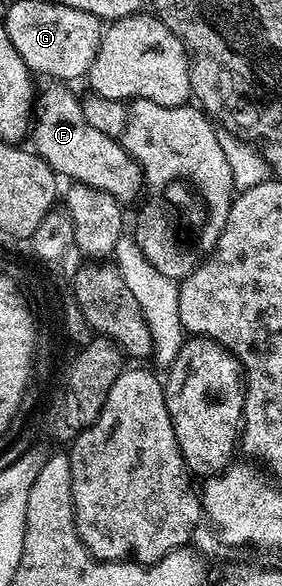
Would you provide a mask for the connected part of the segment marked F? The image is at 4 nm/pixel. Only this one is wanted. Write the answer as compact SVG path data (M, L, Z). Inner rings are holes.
M57 88L61 89L53 89L42 97L40 94L35 126L31 131L35 152L53 168L54 173L62 178L70 177L70 182L107 191L107 195L122 203L135 200L143 193L141 164L121 146L118 138L103 135L103 131L95 131L95 127L87 123L79 97L69 90L72 88Z

